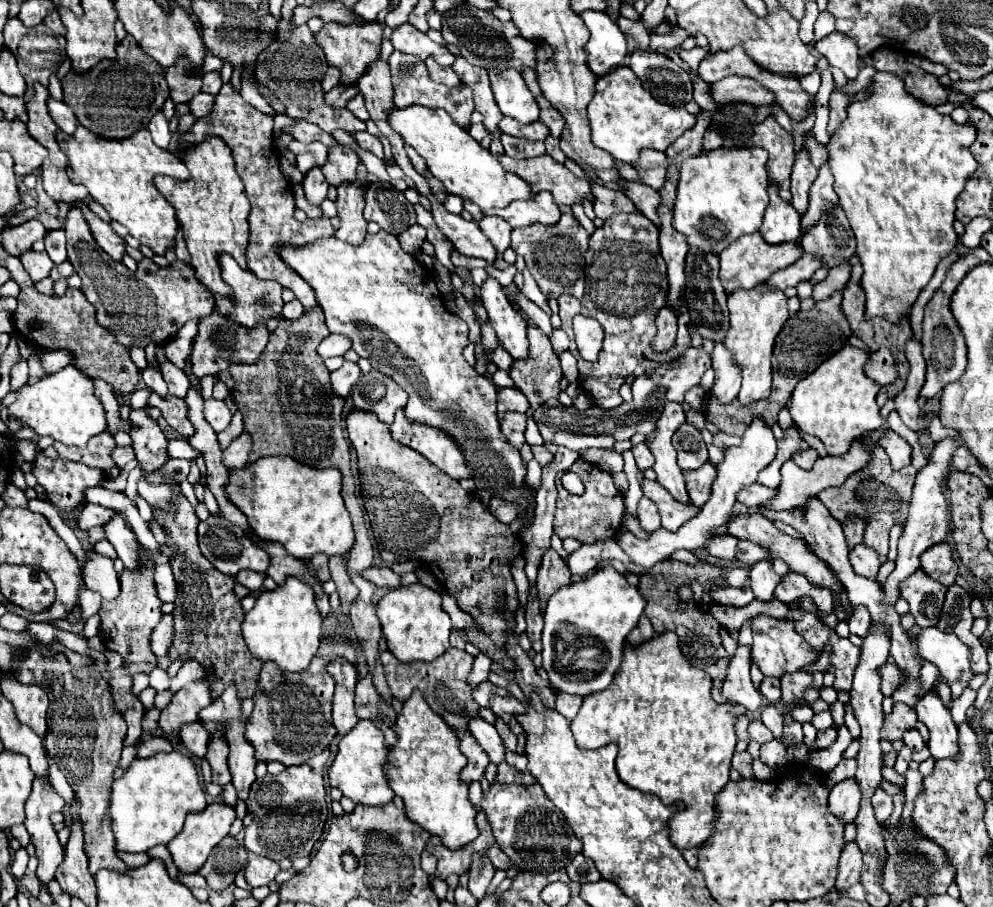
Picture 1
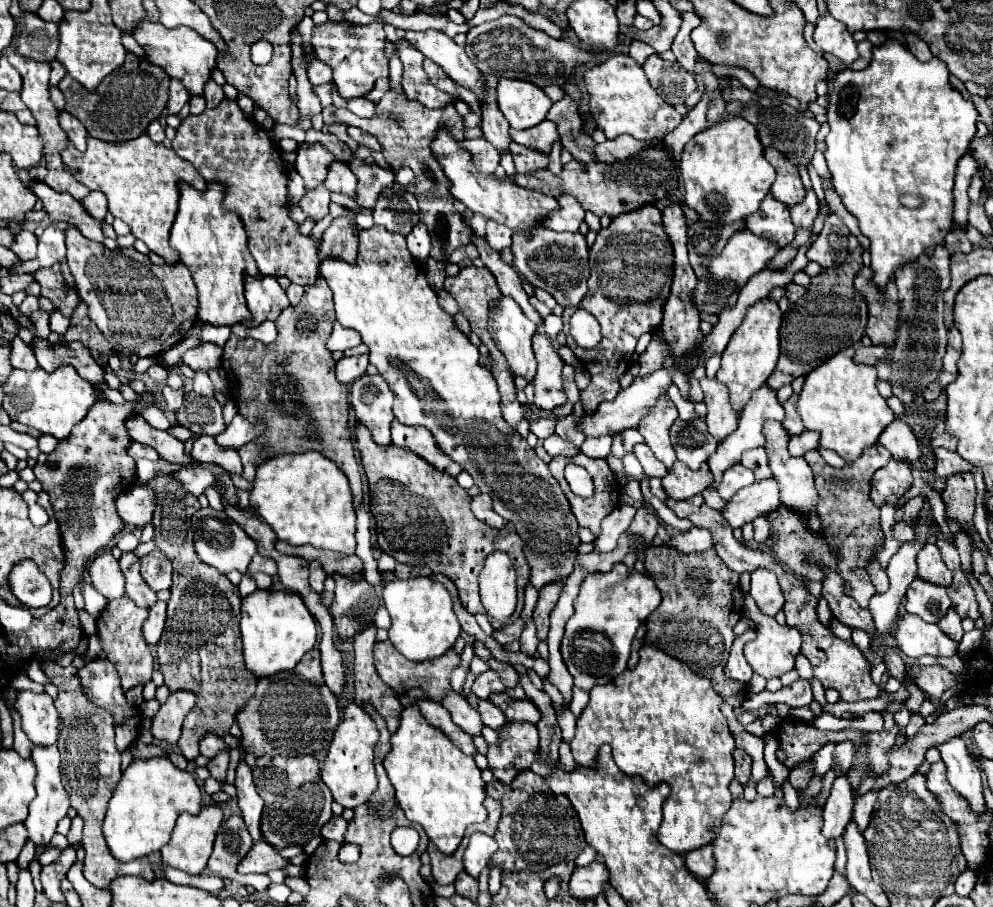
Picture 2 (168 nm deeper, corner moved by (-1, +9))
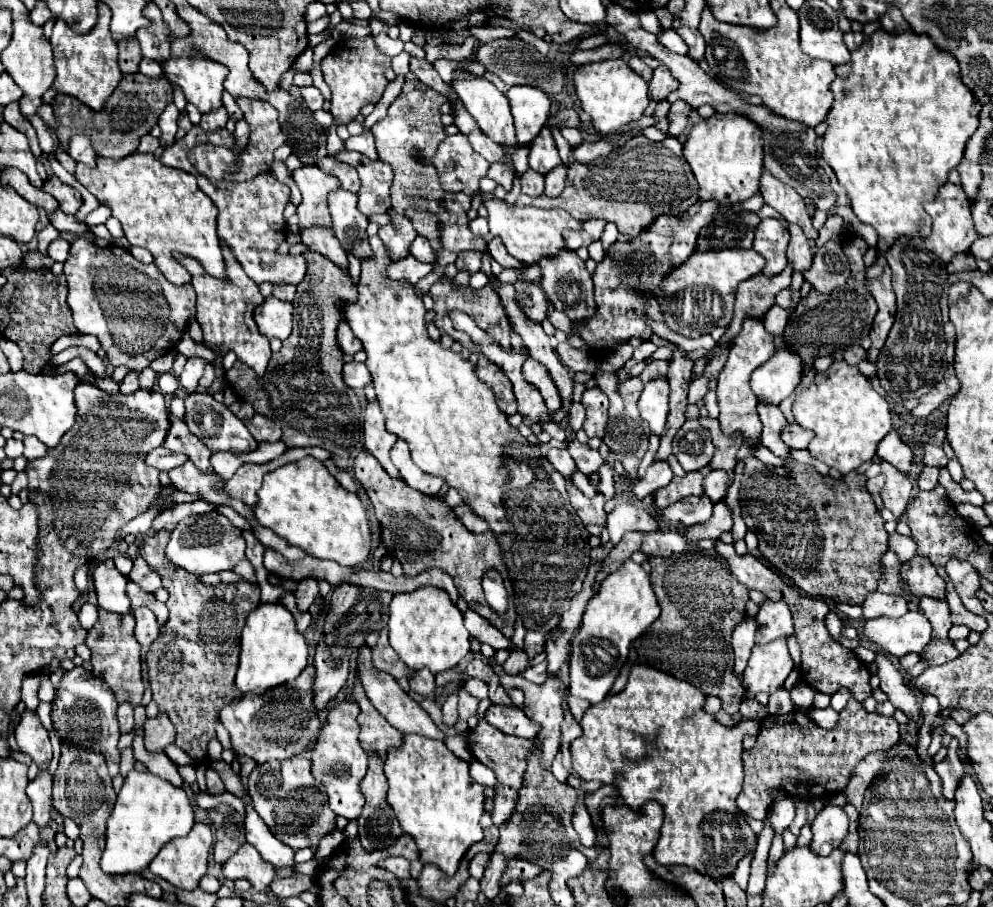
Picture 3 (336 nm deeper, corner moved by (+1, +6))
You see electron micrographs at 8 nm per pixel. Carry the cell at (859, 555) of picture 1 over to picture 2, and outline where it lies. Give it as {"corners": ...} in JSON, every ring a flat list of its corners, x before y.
{"corners":[[872,559,872,563,868,565,868,573,870,573,870,579,872,579,874,587,876,587,876,593,884,593,884,591,888,591,888,575,880,569,878,561]]}

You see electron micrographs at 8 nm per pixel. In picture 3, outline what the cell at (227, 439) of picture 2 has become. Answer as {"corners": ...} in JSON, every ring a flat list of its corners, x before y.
{"corners":[[254,414,248,422,246,428,250,430,250,434,254,434,254,438,258,442,276,442,280,440,280,428,266,416,262,414]]}

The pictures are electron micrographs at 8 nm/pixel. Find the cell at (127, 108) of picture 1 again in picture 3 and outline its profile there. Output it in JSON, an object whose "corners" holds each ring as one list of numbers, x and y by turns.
{"corners":[[128,74,120,80,120,86,112,92,112,96,106,100,106,106,102,112,94,112,86,108,76,98,70,98,66,94,56,94,54,98,54,112,58,122,58,140,66,148,68,138,72,134,84,134,92,140,92,146,98,156,106,158,124,158,138,148,140,136,148,134,152,130,152,124,156,126,158,116,162,114,164,106,172,102,172,86,166,78,148,78,138,74]]}

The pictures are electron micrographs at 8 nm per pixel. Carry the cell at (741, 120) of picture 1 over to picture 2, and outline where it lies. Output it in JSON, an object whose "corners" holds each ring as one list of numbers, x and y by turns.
{"corners":[[768,149,768,161,776,169,776,183,772,185,772,195,780,203,784,203,788,207,800,203,804,199,804,195,806,195,806,189,804,189,804,185,800,181,798,169,792,167,792,163,788,163,784,159,784,155,780,155,774,149]]}

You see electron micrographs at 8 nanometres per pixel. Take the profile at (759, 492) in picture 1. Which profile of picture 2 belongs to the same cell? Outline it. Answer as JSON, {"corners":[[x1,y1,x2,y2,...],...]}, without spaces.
{"corners":[[734,465,728,471,724,471,724,477,720,481,720,485,716,487,718,495,722,499,730,499,736,491,740,491,746,485,754,483,754,473,750,469,746,469,744,465]]}

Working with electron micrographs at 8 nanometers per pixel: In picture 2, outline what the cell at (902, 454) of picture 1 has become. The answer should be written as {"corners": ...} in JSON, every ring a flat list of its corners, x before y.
{"corners":[[894,419,882,431,882,435,878,437,878,443,884,445,892,453,892,457,896,461,908,461,908,463,912,463,912,461,916,461,916,459,922,457,918,439,914,437,912,429,904,421,900,421,900,419]]}

